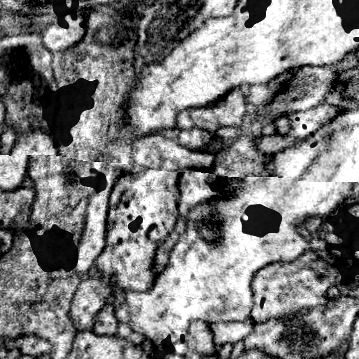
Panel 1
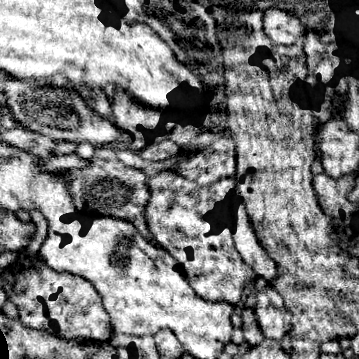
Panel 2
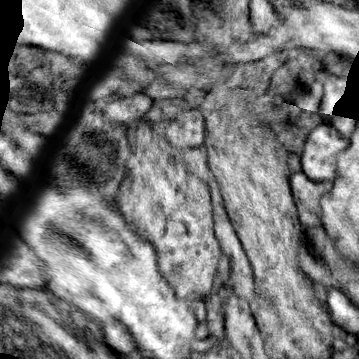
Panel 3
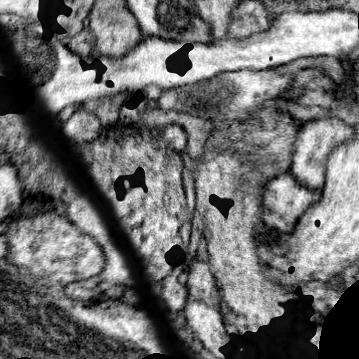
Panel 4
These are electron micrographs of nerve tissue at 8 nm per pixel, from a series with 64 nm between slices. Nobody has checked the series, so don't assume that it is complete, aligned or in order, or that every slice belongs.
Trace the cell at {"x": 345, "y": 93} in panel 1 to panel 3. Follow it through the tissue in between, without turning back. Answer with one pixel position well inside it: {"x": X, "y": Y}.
{"x": 33, "y": 96}

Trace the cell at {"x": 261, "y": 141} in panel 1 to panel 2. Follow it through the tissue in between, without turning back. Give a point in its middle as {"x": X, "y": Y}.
{"x": 53, "y": 164}

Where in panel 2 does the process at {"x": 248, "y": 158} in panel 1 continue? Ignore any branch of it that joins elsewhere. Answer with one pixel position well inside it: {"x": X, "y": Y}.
{"x": 109, "y": 189}

